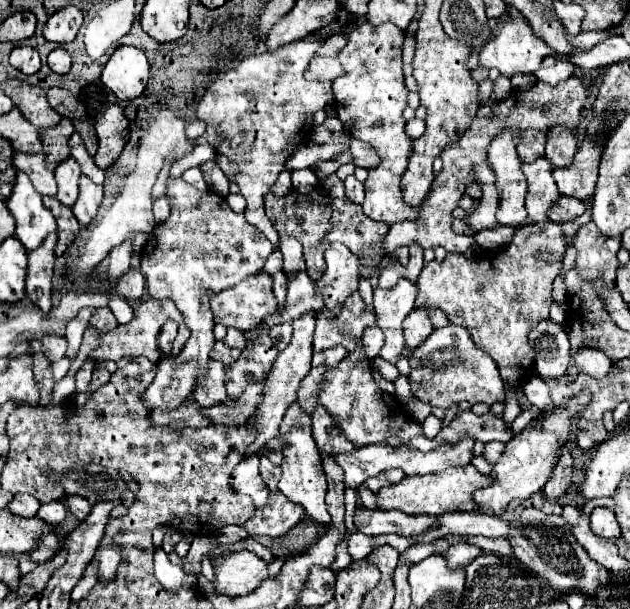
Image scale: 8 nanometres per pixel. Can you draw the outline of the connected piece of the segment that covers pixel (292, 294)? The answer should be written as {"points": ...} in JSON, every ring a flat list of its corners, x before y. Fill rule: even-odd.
{"points":[[307,273,295,275,295,279,289,279,287,287,287,301,285,301,285,311,281,315,271,315,265,319,269,327,275,323,291,323,299,319,307,311,317,311,323,307,323,299,315,291,315,281]]}

